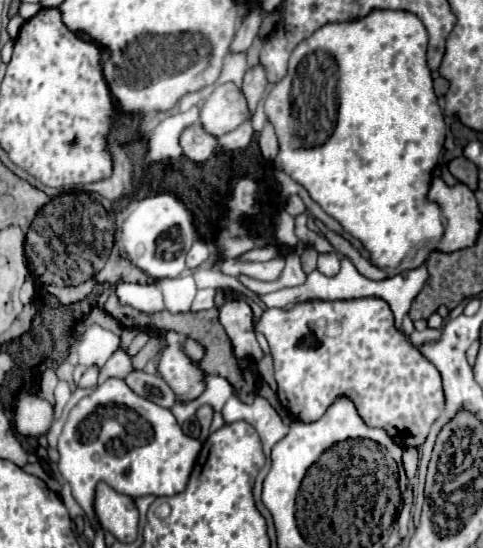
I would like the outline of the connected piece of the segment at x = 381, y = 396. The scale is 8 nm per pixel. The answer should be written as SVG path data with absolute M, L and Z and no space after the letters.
M359 298L359 300L337 300L337 302L323 302L323 300L313 300L313 302L303 302L303 304L295 304L293 308L289 310L281 310L281 308L269 308L263 312L261 318L255 318L253 320L253 328L255 332L261 332L267 342L271 344L271 350L277 352L277 370L287 370L287 378L275 378L277 380L277 394L279 394L279 400L281 404L291 412L293 418L297 420L303 420L303 422L315 422L317 418L321 418L325 414L325 410L341 396L345 394L347 398L351 398L361 414L361 418L369 424L369 426L377 426L377 428L383 428L397 444L401 446L421 446L421 442L425 440L431 424L435 422L435 418L441 414L441 408L443 408L443 388L441 388L441 376L437 372L437 368L423 356L419 354L419 350L409 344L403 336L401 330L395 328L393 324L393 314L387 306L387 302L379 300L379 298Z

